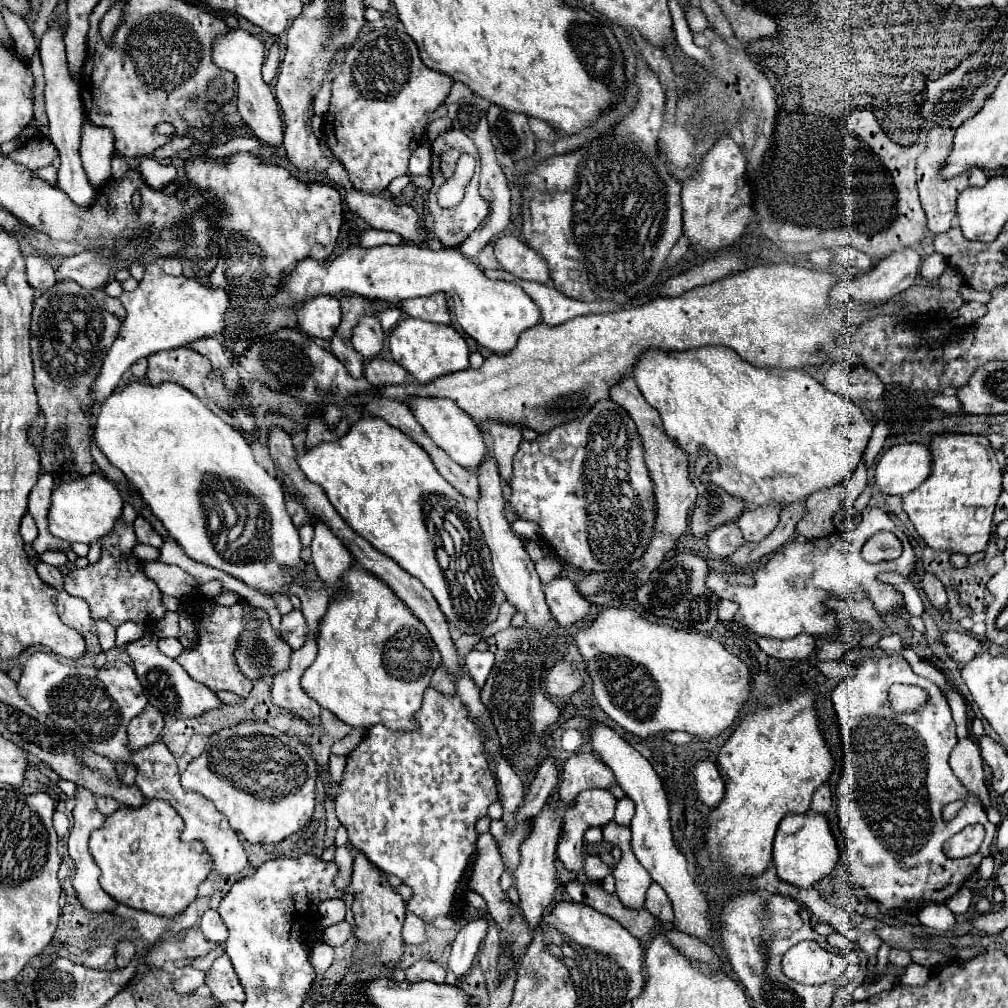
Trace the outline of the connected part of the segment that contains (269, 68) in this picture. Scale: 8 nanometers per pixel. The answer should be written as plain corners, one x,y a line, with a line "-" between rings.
273,46
262,67
262,77
266,83
270,84
276,78
280,62
279,50
277,50
277,46

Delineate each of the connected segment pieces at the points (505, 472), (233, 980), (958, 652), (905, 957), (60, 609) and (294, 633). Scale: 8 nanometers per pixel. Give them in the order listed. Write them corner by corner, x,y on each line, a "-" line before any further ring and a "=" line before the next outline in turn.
491,420
489,432
491,432
491,438
493,438
493,454
495,454
495,460
499,464
499,474
505,482
509,482
513,456
519,450
519,442
523,440
521,426
=
223,954
221,958
217,958
213,962
213,966
207,970
205,984
211,988
213,996
219,1002
229,1002
229,1000
243,1002
245,1000
243,986
239,982
239,976
235,974
233,964
231,964
231,960
229,960
227,954
=
943,632
941,640
947,646
947,654
959,664
969,664
975,654
985,648
985,642
969,632
=
891,948
891,952
889,952
889,964
897,966
897,968
905,968
907,964
911,964
911,956
909,956
909,952
905,952
905,950
=
57,590
57,596
55,596
53,604
55,604
55,610
57,610
59,618
67,626
75,628
79,634
85,634
85,632
90,631
93,619
91,618
89,606
85,600
71,596
65,590
=
291,610
289,614
283,616
281,620
281,636
285,638
285,642
297,650
299,646
303,646
305,642
305,618
299,610

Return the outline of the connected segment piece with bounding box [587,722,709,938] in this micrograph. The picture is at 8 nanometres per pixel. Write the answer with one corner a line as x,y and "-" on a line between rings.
597,722
595,726
589,726
587,740
593,746
593,752
607,764
619,786
625,790
625,796
635,802
635,816
631,820
631,832
633,832
633,852
641,866
651,874
655,882
661,884
661,888
667,892
673,912
675,912
675,928
697,936
697,938
707,938
709,936
709,920
707,920
707,900
699,892
695,878
689,876
687,870
687,860
685,856
677,850
671,834
671,824
669,824
669,804
667,796
663,790
663,784
653,770
653,766
643,758
635,748
631,748
625,738
615,732
613,728

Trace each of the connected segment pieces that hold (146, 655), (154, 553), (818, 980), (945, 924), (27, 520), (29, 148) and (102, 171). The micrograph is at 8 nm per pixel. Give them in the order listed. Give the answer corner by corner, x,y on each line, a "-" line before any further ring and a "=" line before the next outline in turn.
145,634
141,640
129,642
125,646
125,652
133,662
137,678
149,698
149,704
153,704
163,714
179,714
179,718
191,718
221,706
221,700
211,690
207,690
207,686
191,680
189,674
183,670
183,666
179,666
173,658
167,658
165,654
159,652
155,634
=
137,544
133,552
139,560
157,560
159,558
159,550
151,548
151,546
145,546
145,544
=
813,940
795,944
783,956
785,974
799,984
827,984
839,980
847,970
845,954
833,954
=
927,902
927,904
923,904
919,908
919,922
923,926
935,928
939,932
947,932
955,924
955,916
953,916
953,912
945,904
=
29,512
21,520
21,538
23,538
25,544
35,542
35,538
37,538
37,526
35,526
35,522
33,522
33,518
31,518
=
33,138
33,142
35,144
27,144
25,148
17,150
21,154
9,154
9,158
17,164
27,166
29,170
39,170
43,166
49,166
53,162
53,158
57,156
55,146
47,138
=
87,116
81,128
81,162
83,170
97,190
111,180
111,160
115,156
115,136
109,128
93,124

